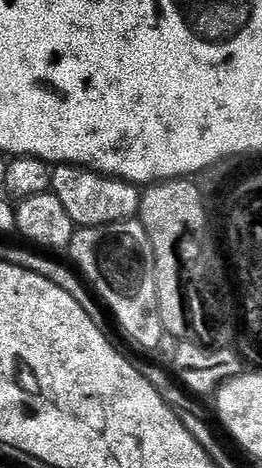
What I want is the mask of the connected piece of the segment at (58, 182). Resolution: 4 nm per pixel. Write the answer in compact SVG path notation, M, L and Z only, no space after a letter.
M55 165L50 188L78 228L127 222L137 215L138 205L142 202L142 195L135 183L109 174L99 174L97 170L87 170L85 166Z

